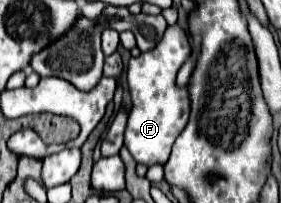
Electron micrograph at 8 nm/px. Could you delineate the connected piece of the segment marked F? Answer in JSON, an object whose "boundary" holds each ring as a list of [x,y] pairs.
{"boundary":[[[171,25],[167,27],[157,47],[129,61],[127,83],[129,83],[133,105],[125,129],[125,145],[137,163],[145,163],[147,167],[155,163],[165,163],[169,159],[173,141],[187,125],[189,95],[187,95],[187,87],[183,89],[175,87],[175,75],[179,67],[185,63],[185,59],[189,57],[189,53],[191,53],[191,45],[187,33],[179,25]]]}

